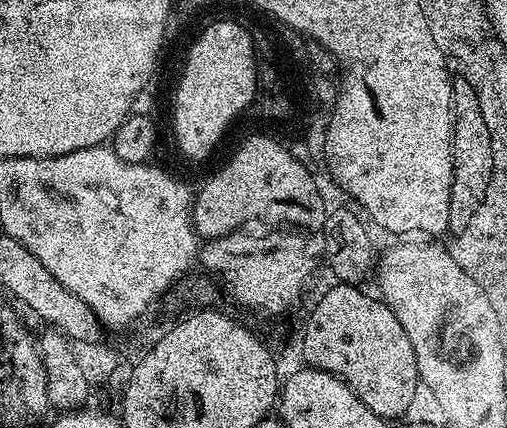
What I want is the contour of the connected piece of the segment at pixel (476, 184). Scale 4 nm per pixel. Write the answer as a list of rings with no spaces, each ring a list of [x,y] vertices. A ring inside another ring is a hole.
[[[456,77],[451,83],[451,199],[453,227],[459,227],[464,219],[478,206],[482,198],[484,186],[487,184],[490,169],[490,136],[485,116],[481,116],[481,104],[477,100],[477,92],[465,79]]]

